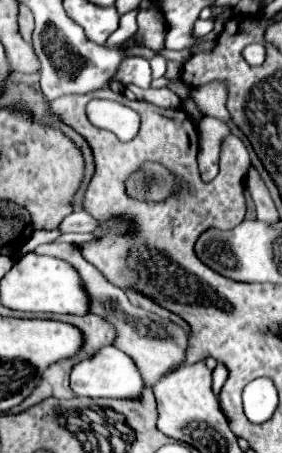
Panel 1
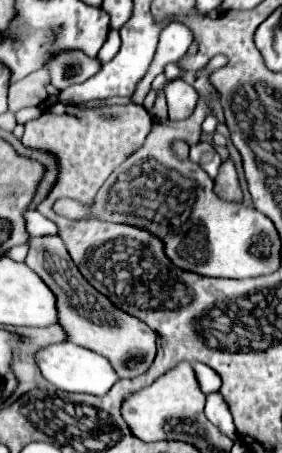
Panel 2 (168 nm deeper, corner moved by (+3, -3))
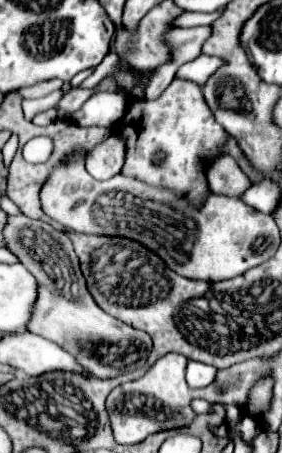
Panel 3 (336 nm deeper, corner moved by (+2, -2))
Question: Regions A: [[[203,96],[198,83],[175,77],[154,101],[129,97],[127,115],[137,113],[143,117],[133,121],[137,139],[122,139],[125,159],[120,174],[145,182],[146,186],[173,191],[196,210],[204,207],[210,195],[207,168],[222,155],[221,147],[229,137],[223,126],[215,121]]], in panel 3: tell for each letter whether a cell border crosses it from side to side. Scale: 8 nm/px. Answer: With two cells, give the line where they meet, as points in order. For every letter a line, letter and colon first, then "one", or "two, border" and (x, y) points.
A: one

